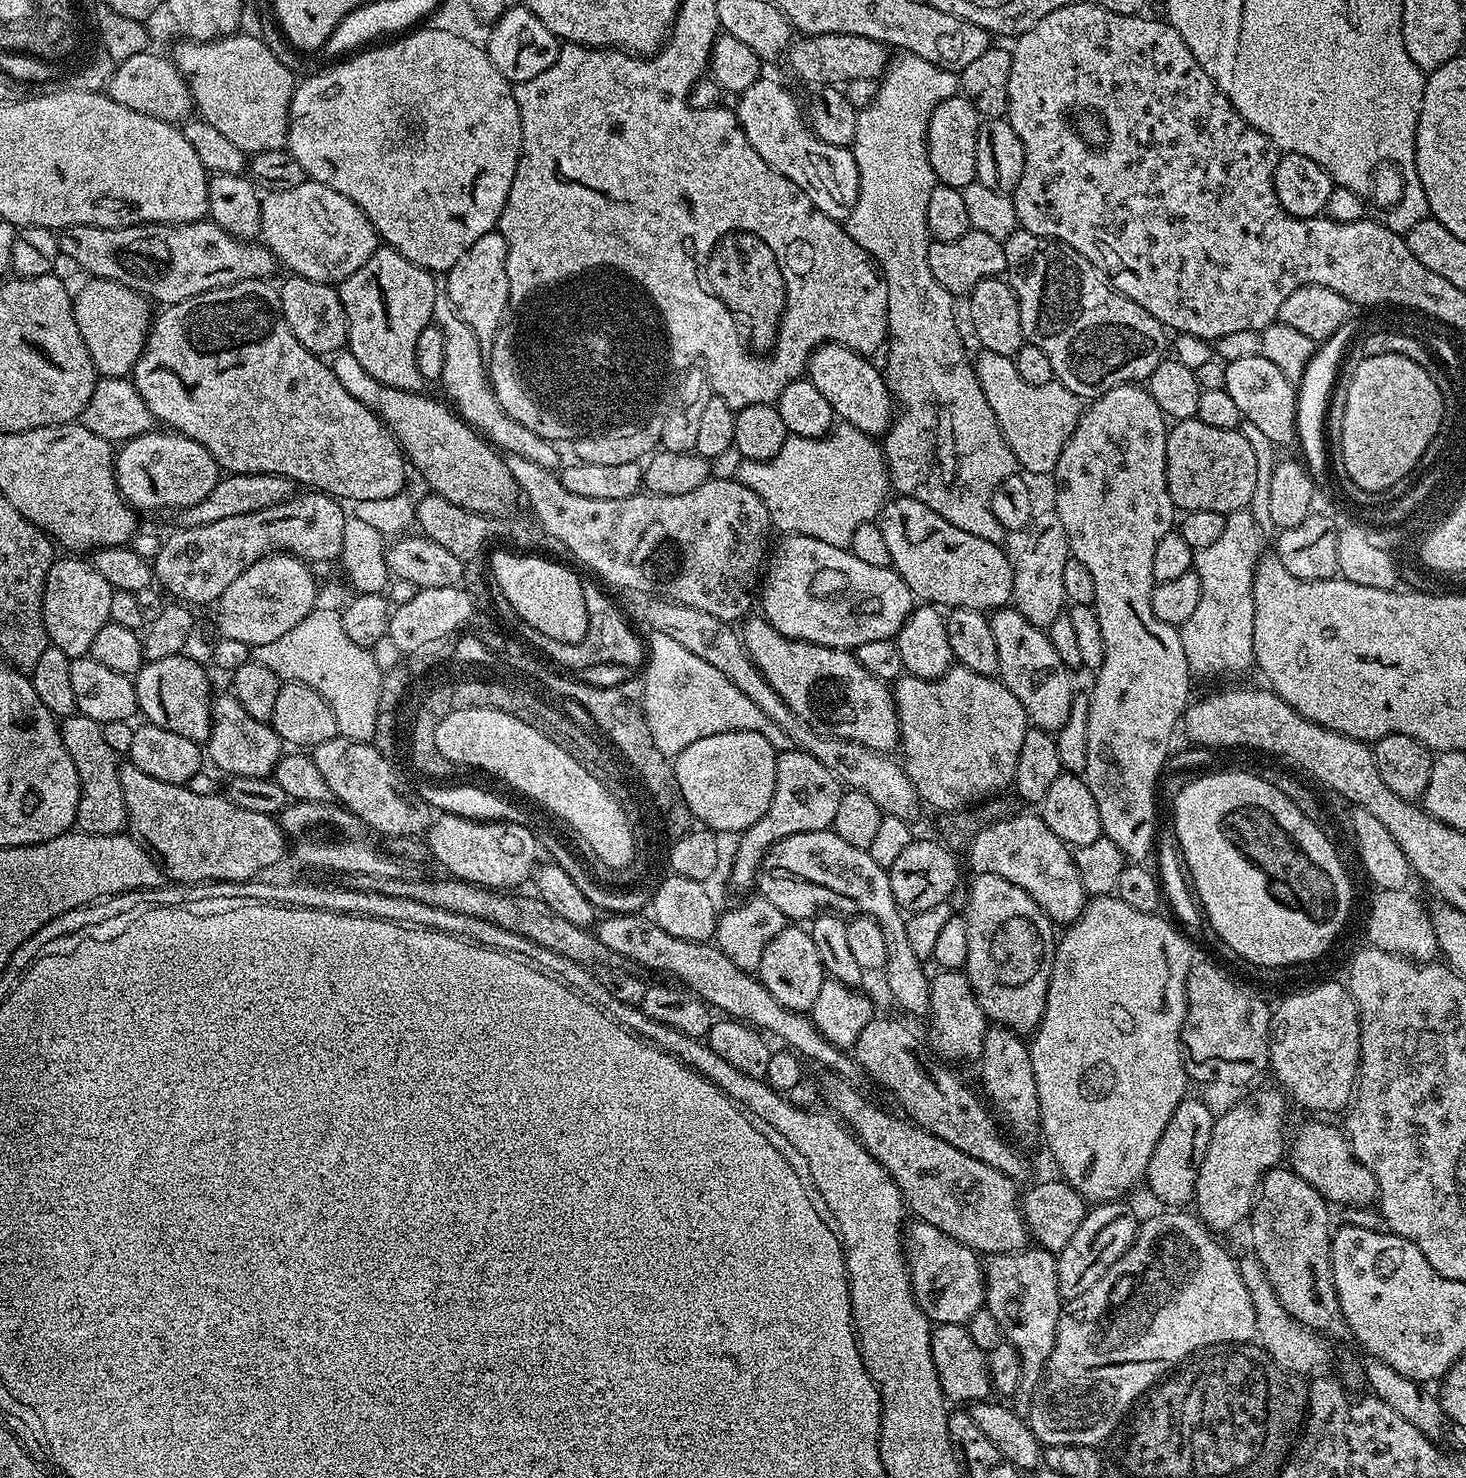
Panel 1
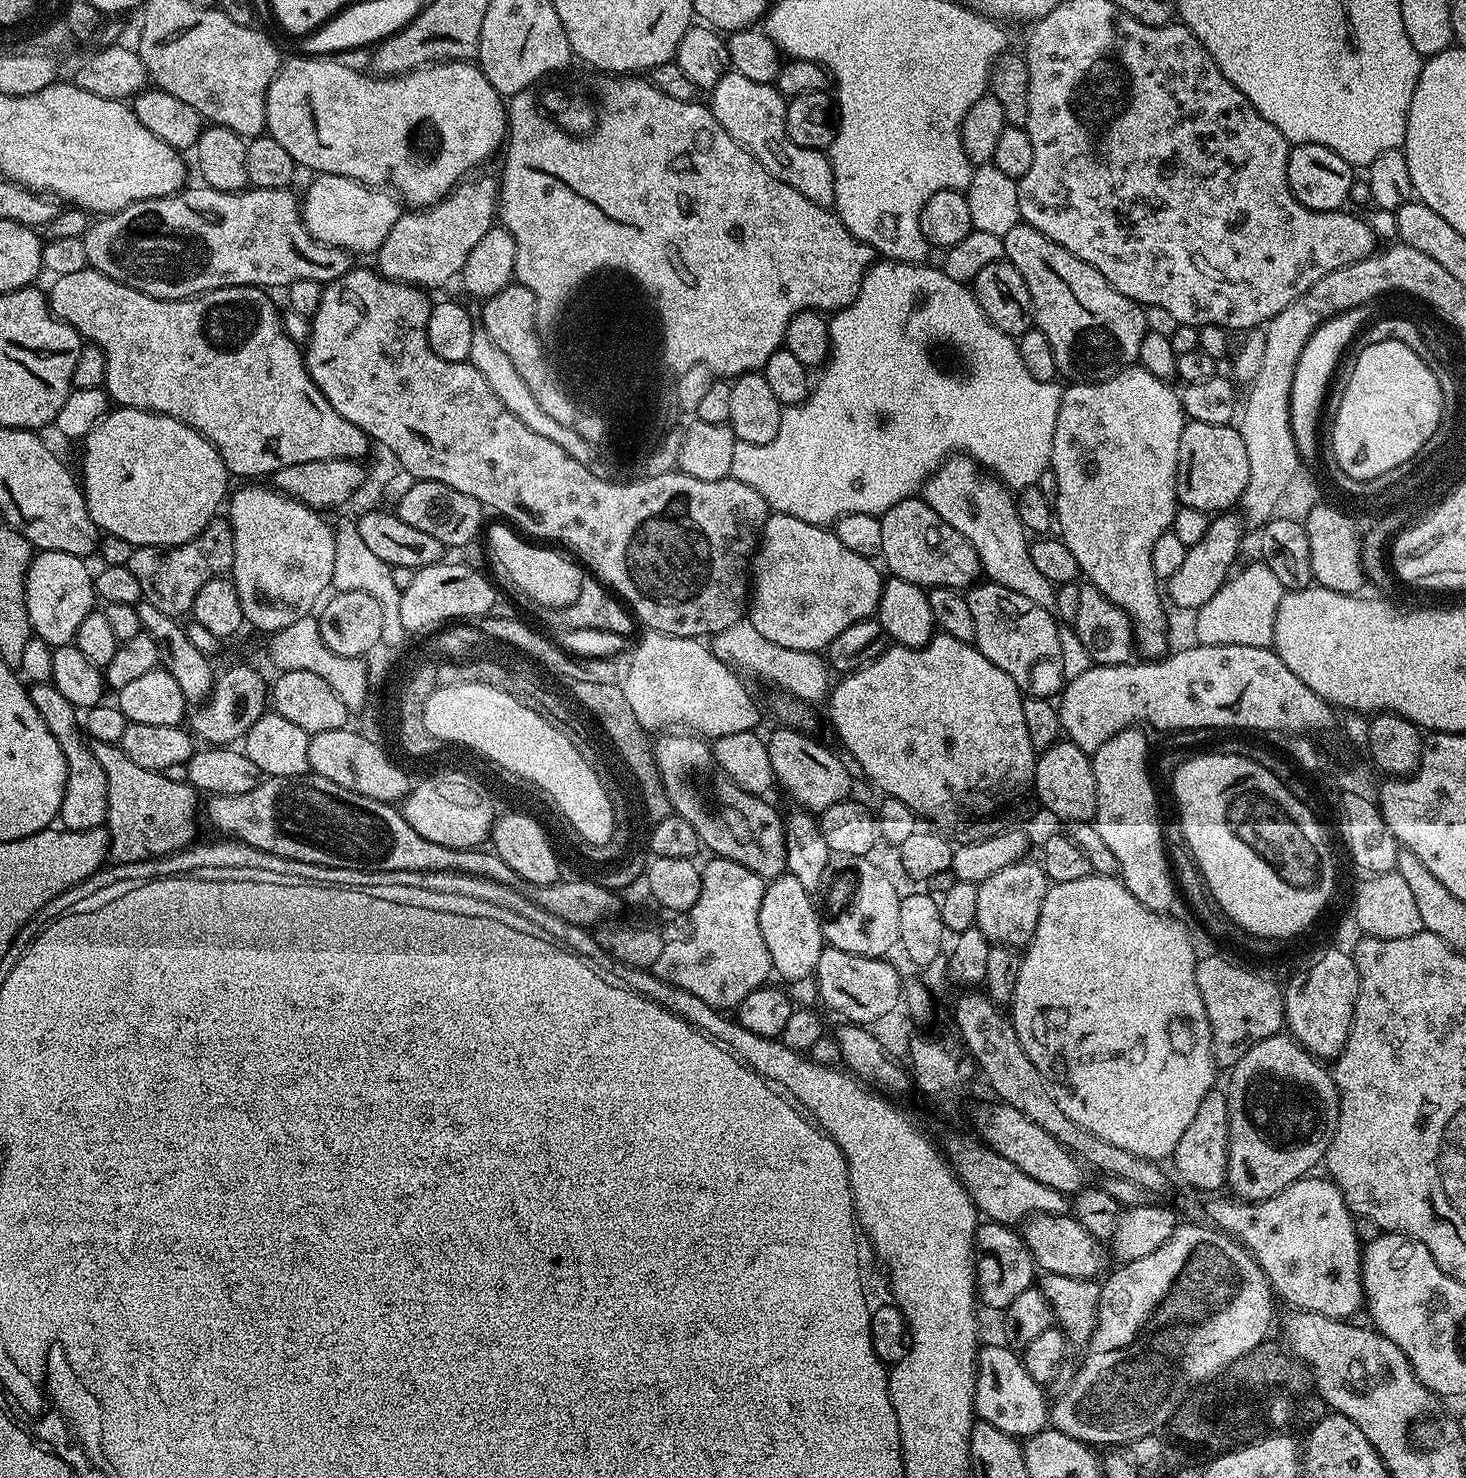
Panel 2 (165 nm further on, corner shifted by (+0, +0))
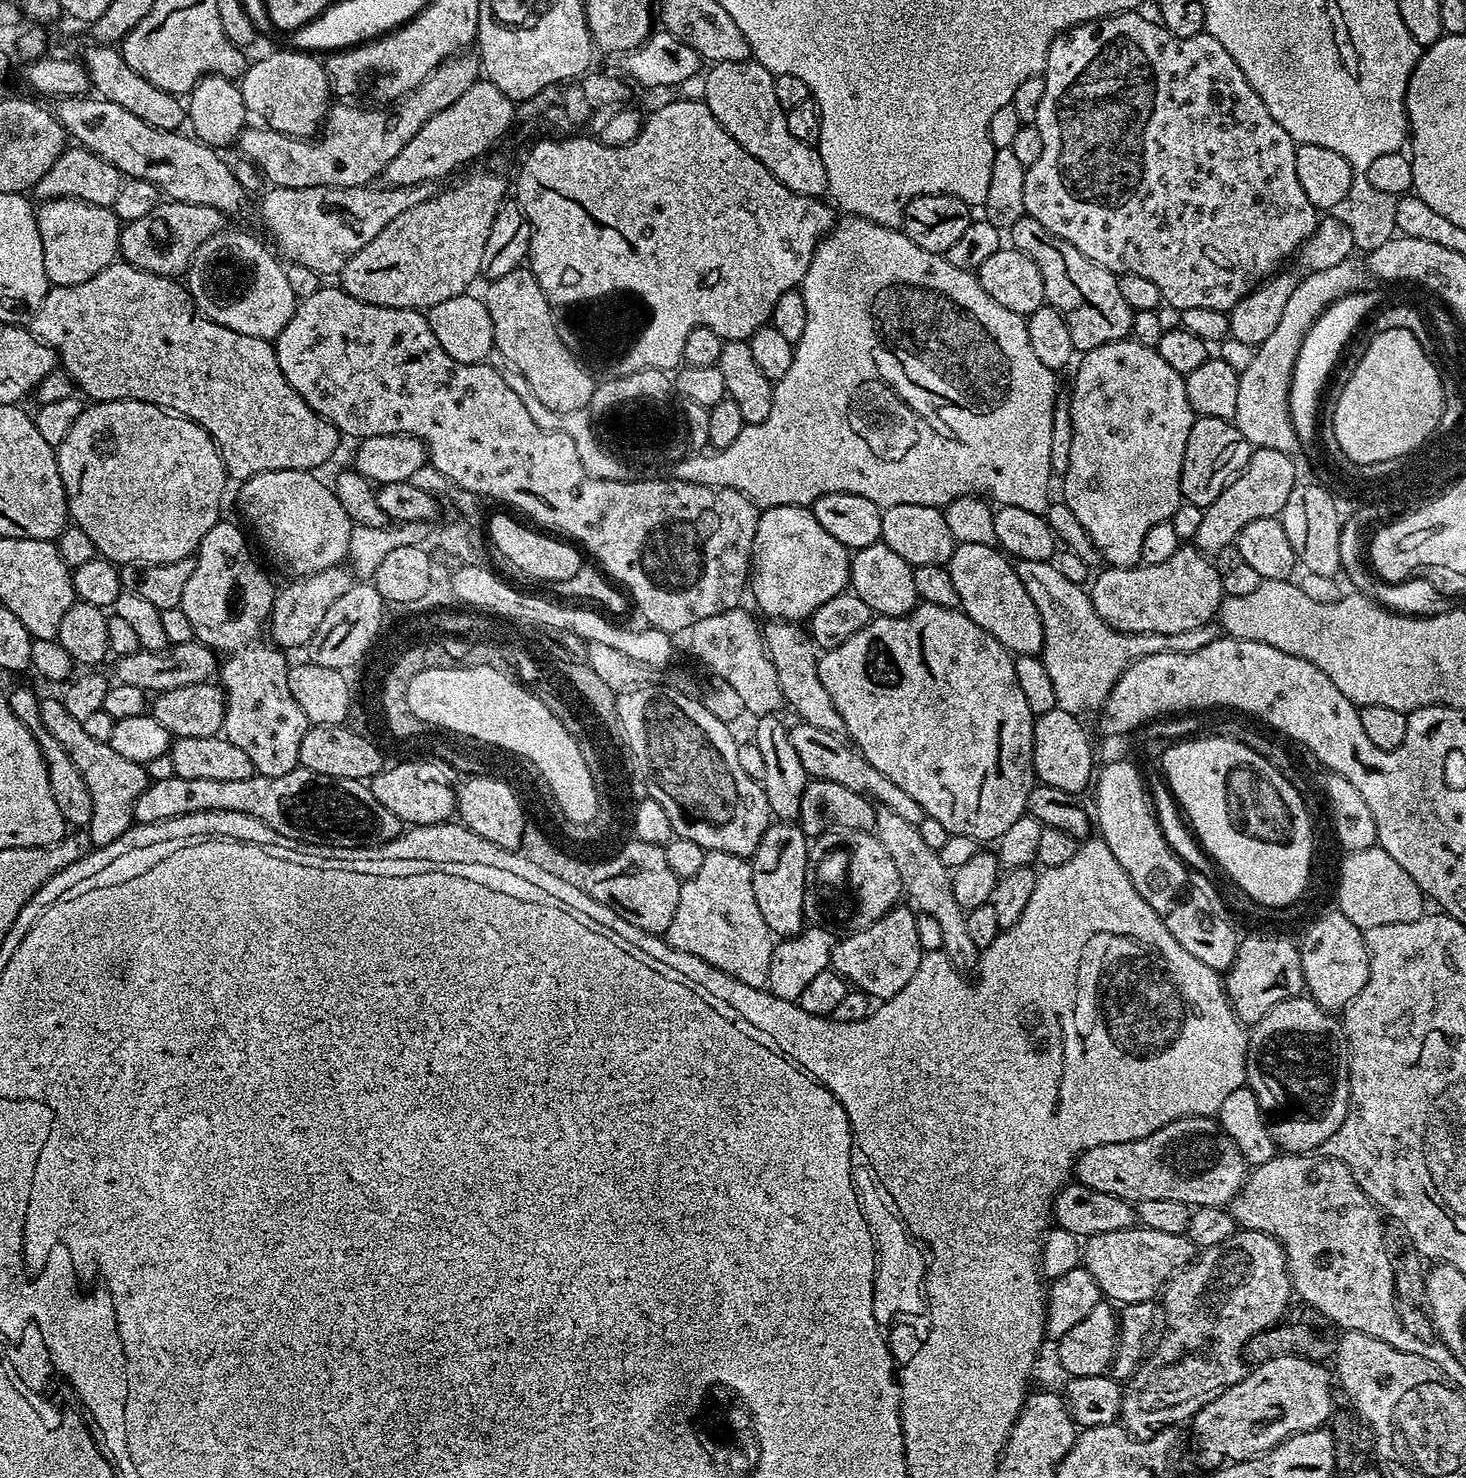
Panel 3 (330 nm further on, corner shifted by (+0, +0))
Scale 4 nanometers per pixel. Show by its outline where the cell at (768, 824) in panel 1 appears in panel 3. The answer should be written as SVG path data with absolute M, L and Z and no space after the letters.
M801 722L791 725L790 742L794 742L794 751L798 754L798 759L801 760L802 766L806 769L811 779L822 780L825 778L848 778L844 776L868 776L866 792L877 805L888 807L898 814L903 821L917 826L924 820L925 815L922 806L918 806L918 802L914 802L914 798L910 798L910 794L905 794L899 786L894 786L894 782L890 782L884 776L876 773L874 766L870 766L870 762L866 762L866 758L861 756L851 743L838 741L837 738L826 734L825 731Z

